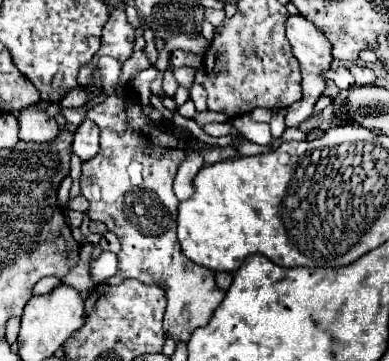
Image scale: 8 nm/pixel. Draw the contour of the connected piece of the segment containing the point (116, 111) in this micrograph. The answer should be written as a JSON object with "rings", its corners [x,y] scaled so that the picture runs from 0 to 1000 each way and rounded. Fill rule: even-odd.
{"rings":[[[260,155],[254,199],[265,277],[224,305],[224,327],[260,355],[260,416],[208,460],[208,537],[234,565],[234,609],[260,609],[311,670],[311,698],[301,709],[316,776],[342,770],[419,798],[429,825],[419,914],[445,942],[481,947],[501,909],[537,892],[578,809],[558,798],[548,748],[506,737],[465,698],[455,665],[460,554],[445,532],[445,499],[470,443],[496,421],[522,432],[527,460],[578,438],[614,438],[614,421],[599,404],[563,410],[522,399],[517,410],[501,410],[496,388],[481,382],[481,360],[373,321],[368,288],[332,233],[321,233],[316,260],[306,260],[306,166]]]}

